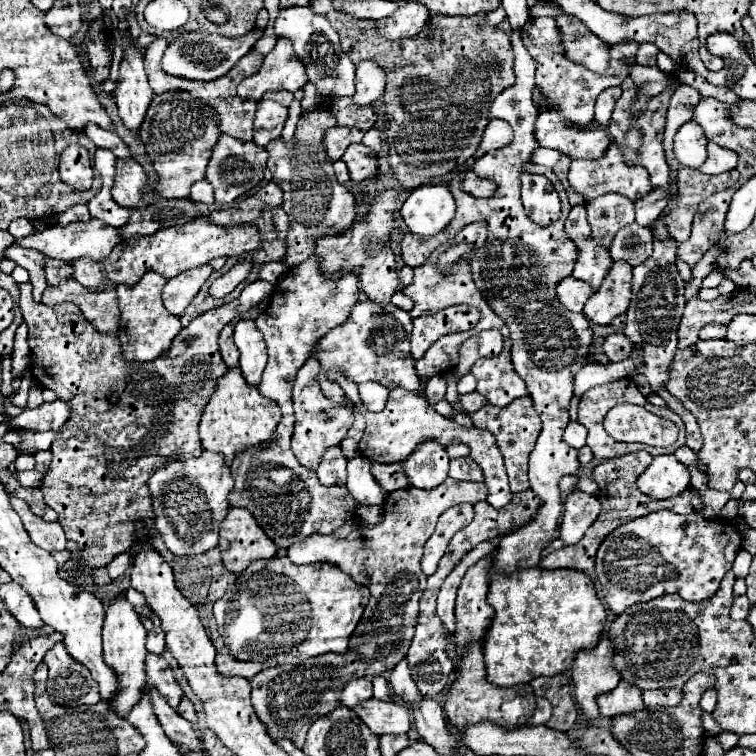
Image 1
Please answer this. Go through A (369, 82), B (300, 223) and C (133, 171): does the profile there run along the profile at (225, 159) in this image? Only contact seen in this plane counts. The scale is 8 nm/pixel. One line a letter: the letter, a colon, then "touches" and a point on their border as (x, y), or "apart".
A: apart
B: touches (268, 156)
C: apart

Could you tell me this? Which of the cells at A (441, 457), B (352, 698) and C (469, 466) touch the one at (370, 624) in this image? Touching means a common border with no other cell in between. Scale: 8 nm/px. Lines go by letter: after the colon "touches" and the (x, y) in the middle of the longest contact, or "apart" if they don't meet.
A: touches (427, 489)
B: touches (346, 684)
C: touches (470, 480)

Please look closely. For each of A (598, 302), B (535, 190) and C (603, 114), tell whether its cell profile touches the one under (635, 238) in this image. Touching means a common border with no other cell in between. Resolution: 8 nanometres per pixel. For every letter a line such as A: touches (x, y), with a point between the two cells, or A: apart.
A: touches (624, 261)
B: apart
C: apart

